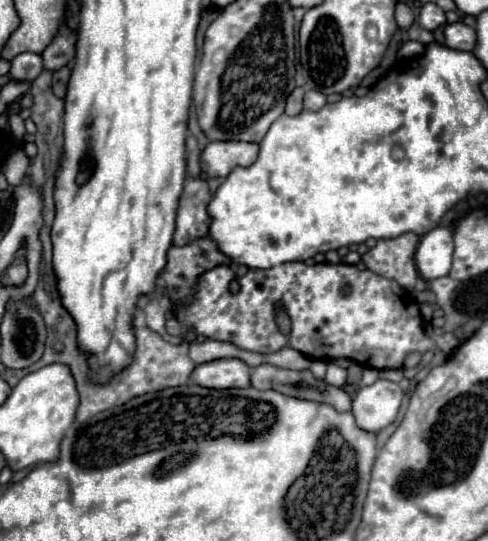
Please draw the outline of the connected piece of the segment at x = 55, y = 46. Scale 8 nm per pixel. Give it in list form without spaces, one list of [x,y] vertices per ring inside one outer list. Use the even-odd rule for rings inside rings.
[[[62,25],[58,37],[54,37],[54,41],[42,53],[44,69],[58,71],[66,67],[74,59],[74,47],[76,47],[76,35],[68,31],[66,25]]]

